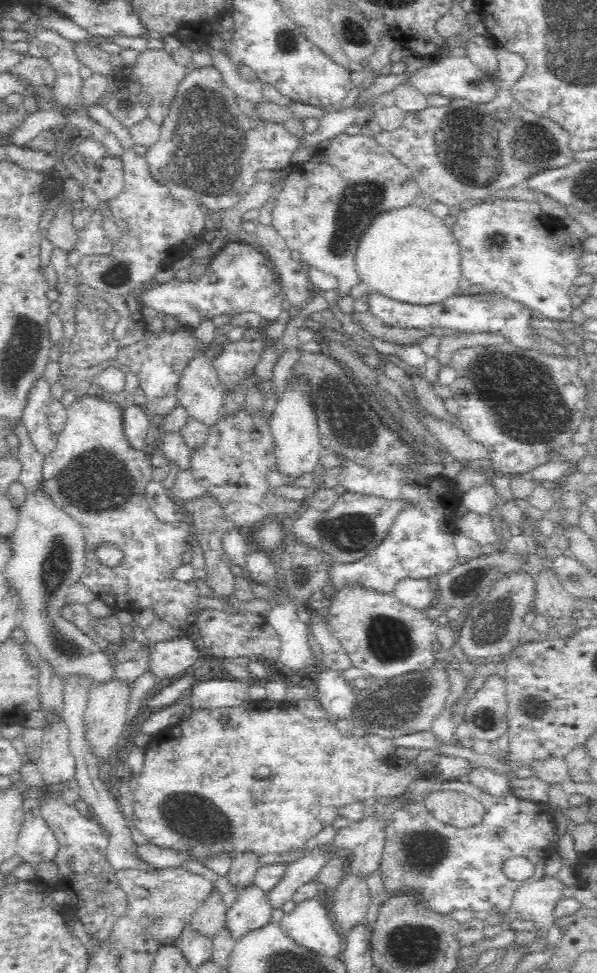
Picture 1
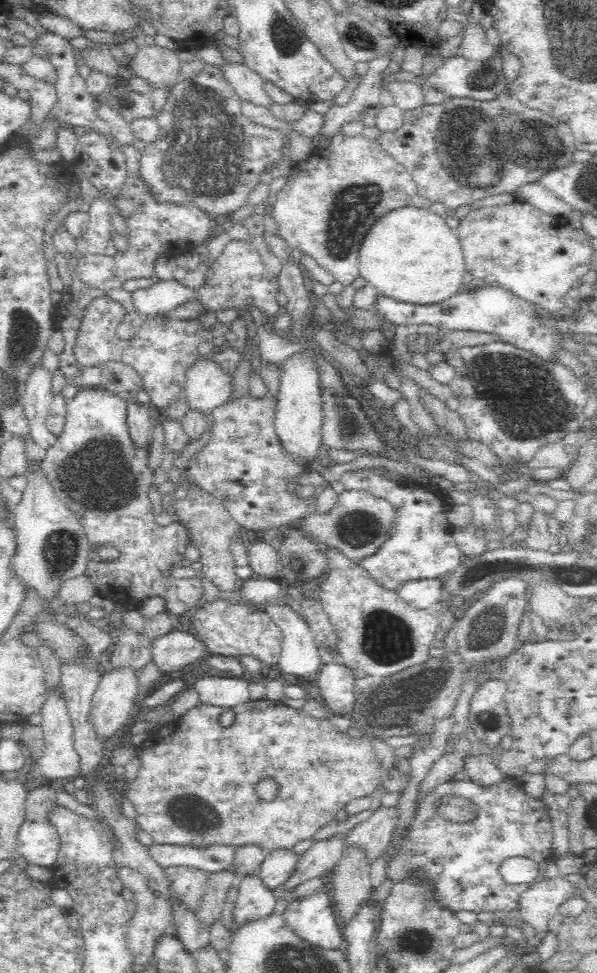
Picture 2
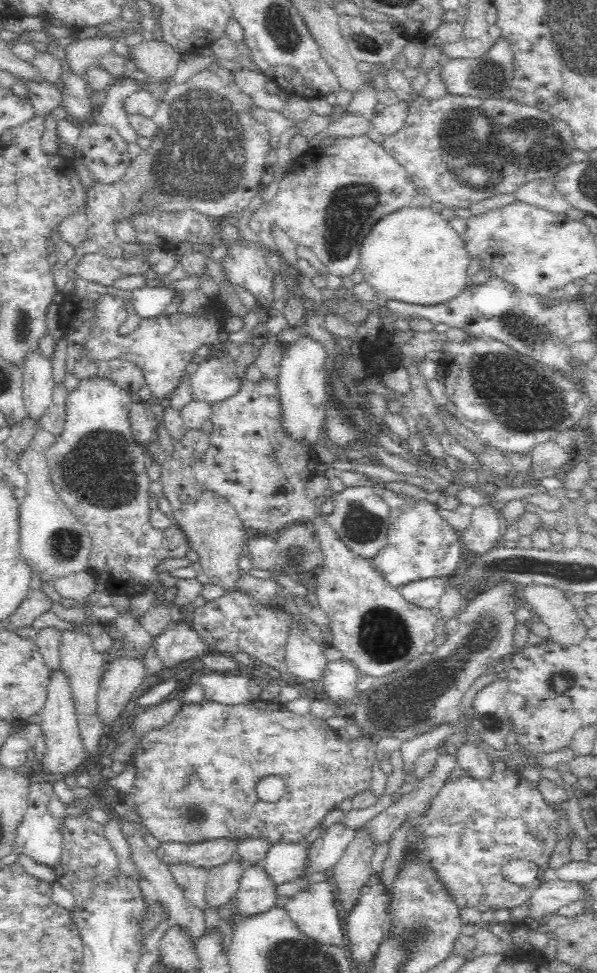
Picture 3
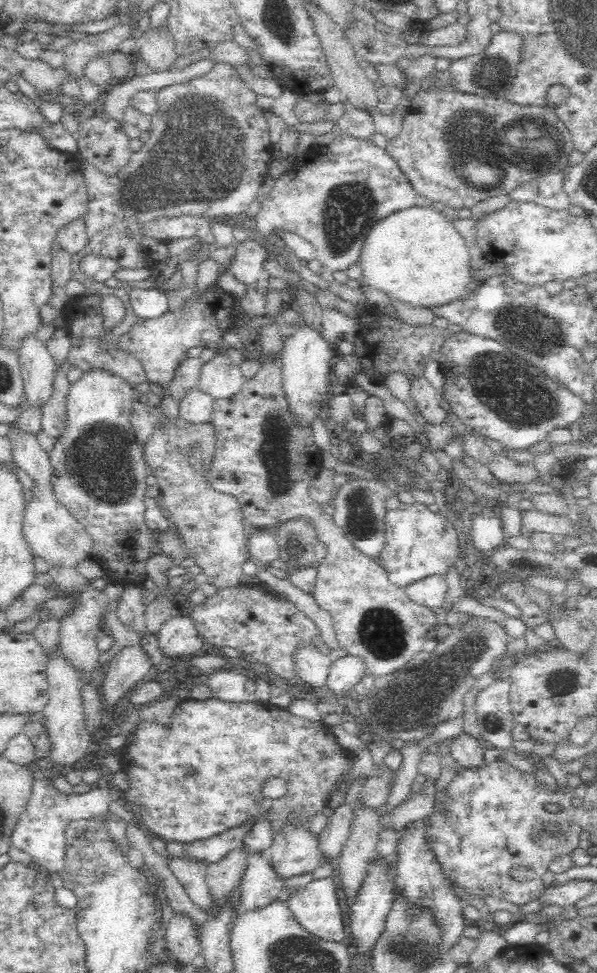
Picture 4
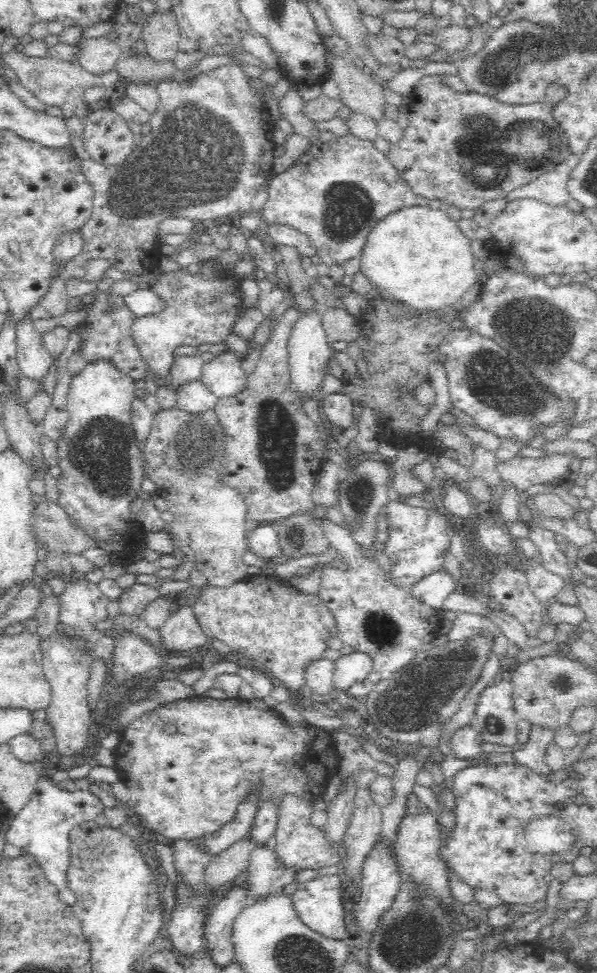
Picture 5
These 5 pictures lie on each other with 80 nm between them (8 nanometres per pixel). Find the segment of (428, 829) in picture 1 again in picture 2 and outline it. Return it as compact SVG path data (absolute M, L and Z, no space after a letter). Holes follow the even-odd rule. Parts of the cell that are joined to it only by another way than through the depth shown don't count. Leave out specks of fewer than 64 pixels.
M507 778L497 789L486 790L470 780L456 780L432 786L428 790L421 790L418 797L414 820L408 824L402 838L396 838L393 834L389 846L392 846L392 856L384 857L385 878L394 884L406 882L406 880L421 880L421 884L430 885L430 899L434 905L450 911L470 910L470 912L505 912L510 913L518 906L518 894L522 886L508 884L500 875L500 864L511 856L523 856L530 858L538 864L538 880L545 878L547 861L550 859L550 845L553 843L553 825L551 824L548 809L541 800L526 797L512 779ZM443 795L460 795L470 801L474 801L481 810L476 822L468 824L449 824L439 818L435 812L435 801Z

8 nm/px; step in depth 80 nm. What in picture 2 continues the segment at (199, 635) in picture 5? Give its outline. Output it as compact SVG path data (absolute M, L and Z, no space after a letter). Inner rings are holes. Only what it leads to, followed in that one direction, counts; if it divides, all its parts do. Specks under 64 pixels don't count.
M174 630L152 642L151 661L160 674L172 674L190 666L206 656L206 648L200 639L184 631Z

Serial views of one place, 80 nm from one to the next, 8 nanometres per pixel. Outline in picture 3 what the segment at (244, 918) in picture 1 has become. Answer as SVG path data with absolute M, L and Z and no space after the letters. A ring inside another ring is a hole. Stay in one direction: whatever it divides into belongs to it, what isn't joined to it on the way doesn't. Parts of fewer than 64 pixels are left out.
M261 866L243 872L239 888L234 894L233 911L242 918L267 913L276 904L275 885L266 877Z

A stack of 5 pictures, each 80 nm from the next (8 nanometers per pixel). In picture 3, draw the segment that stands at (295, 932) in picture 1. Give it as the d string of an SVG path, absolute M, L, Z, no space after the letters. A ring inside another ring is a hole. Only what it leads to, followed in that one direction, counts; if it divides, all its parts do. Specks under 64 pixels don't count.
M329 879L295 894L284 909L300 934L324 946L345 944Z

